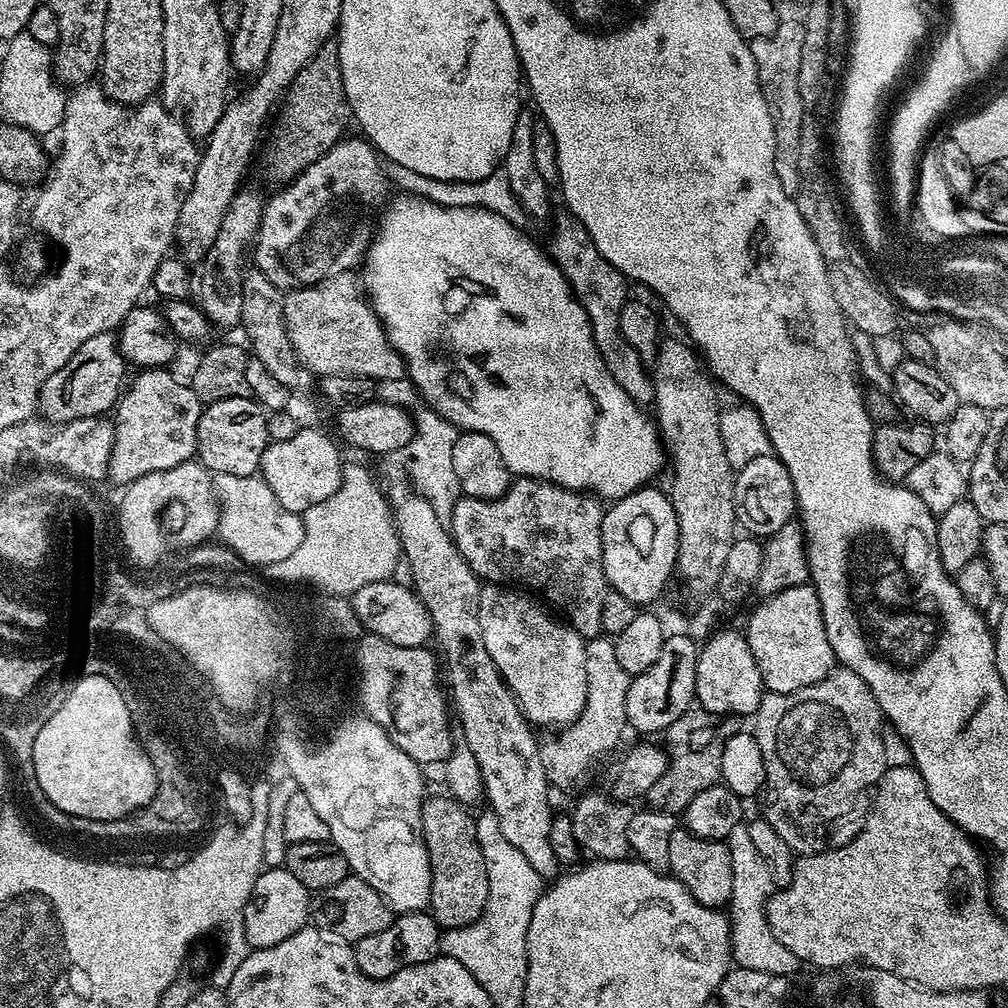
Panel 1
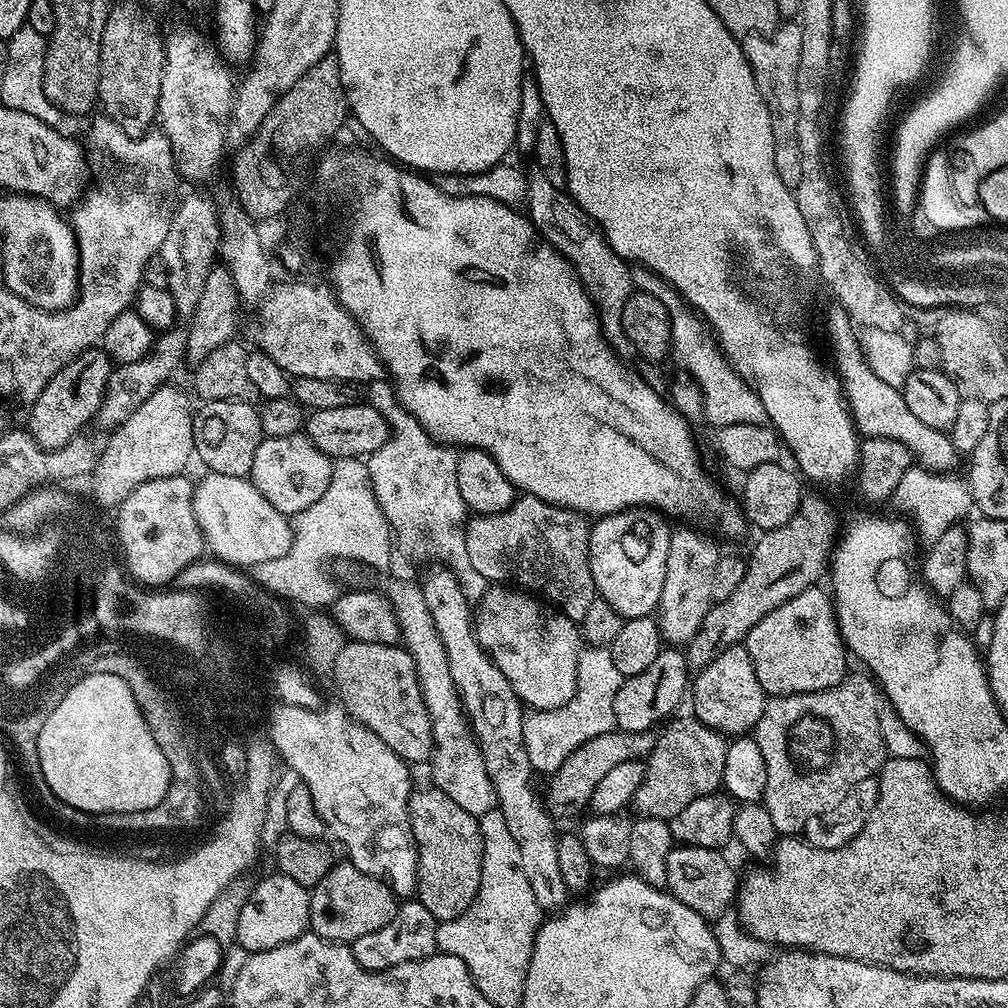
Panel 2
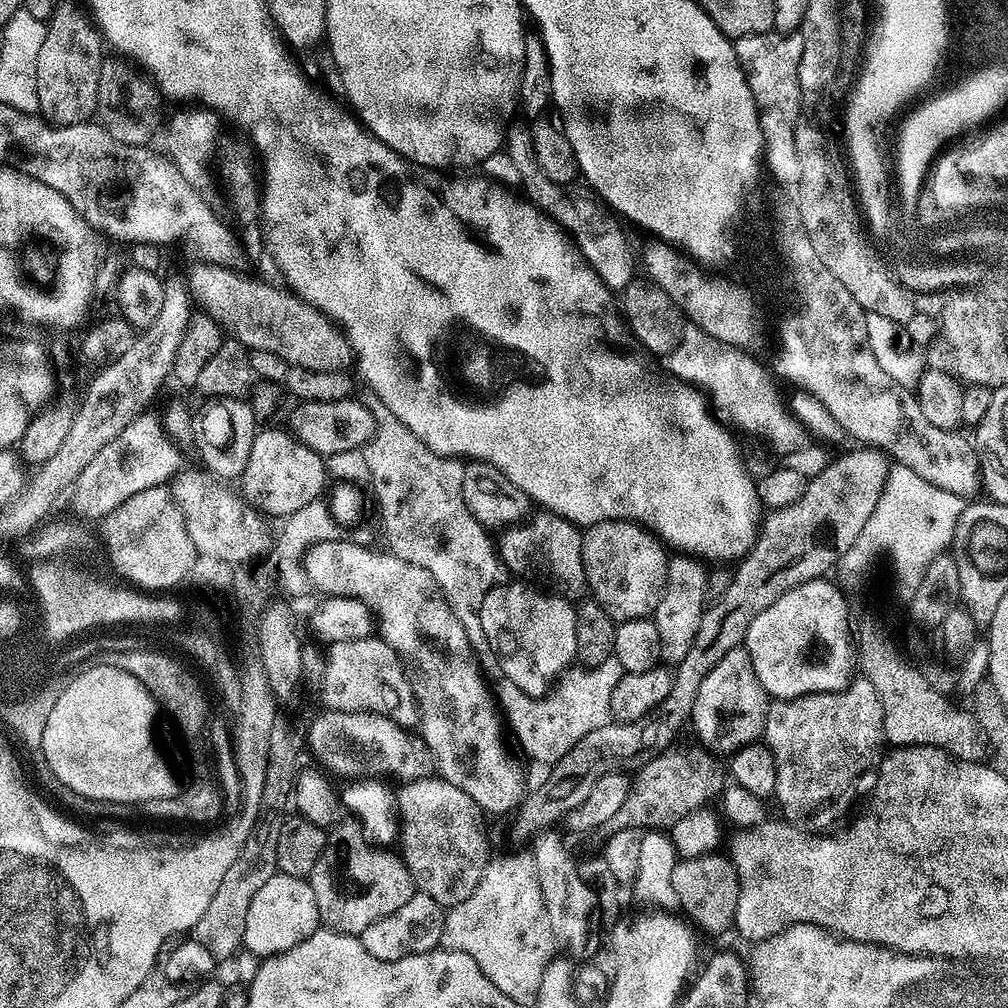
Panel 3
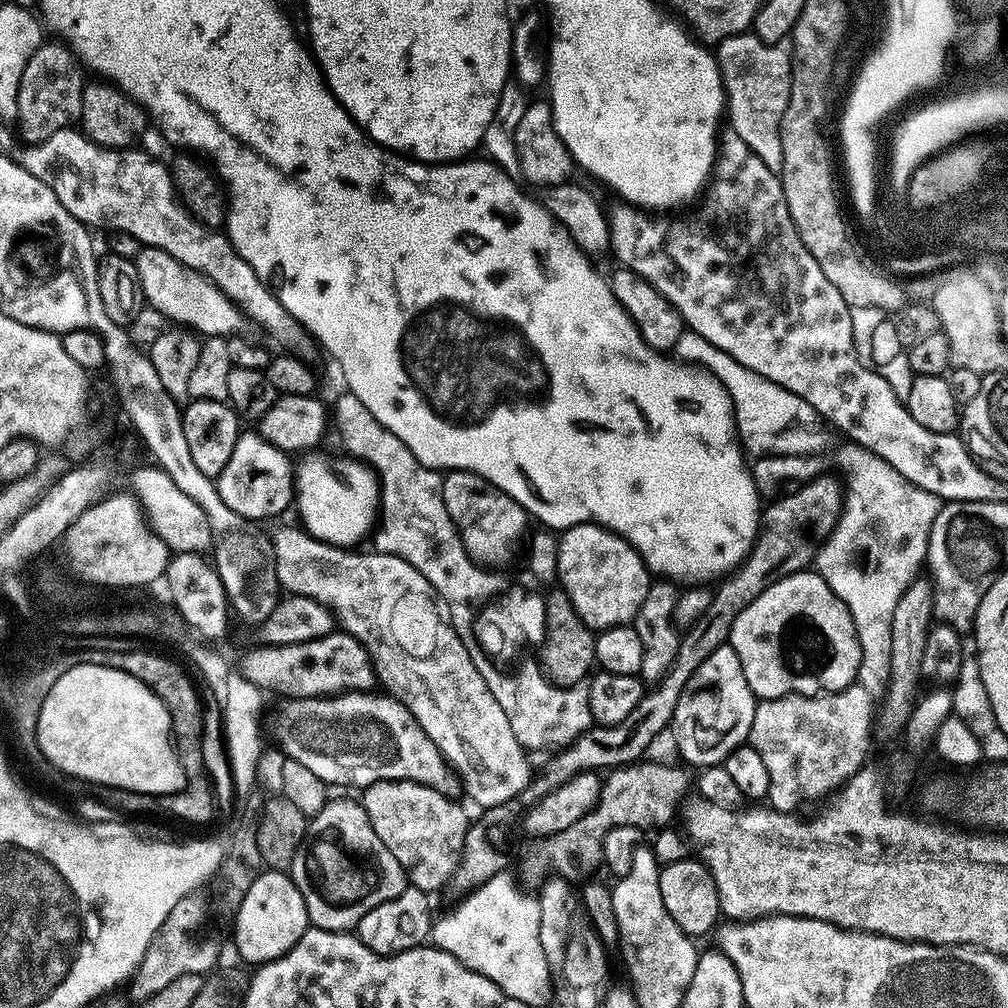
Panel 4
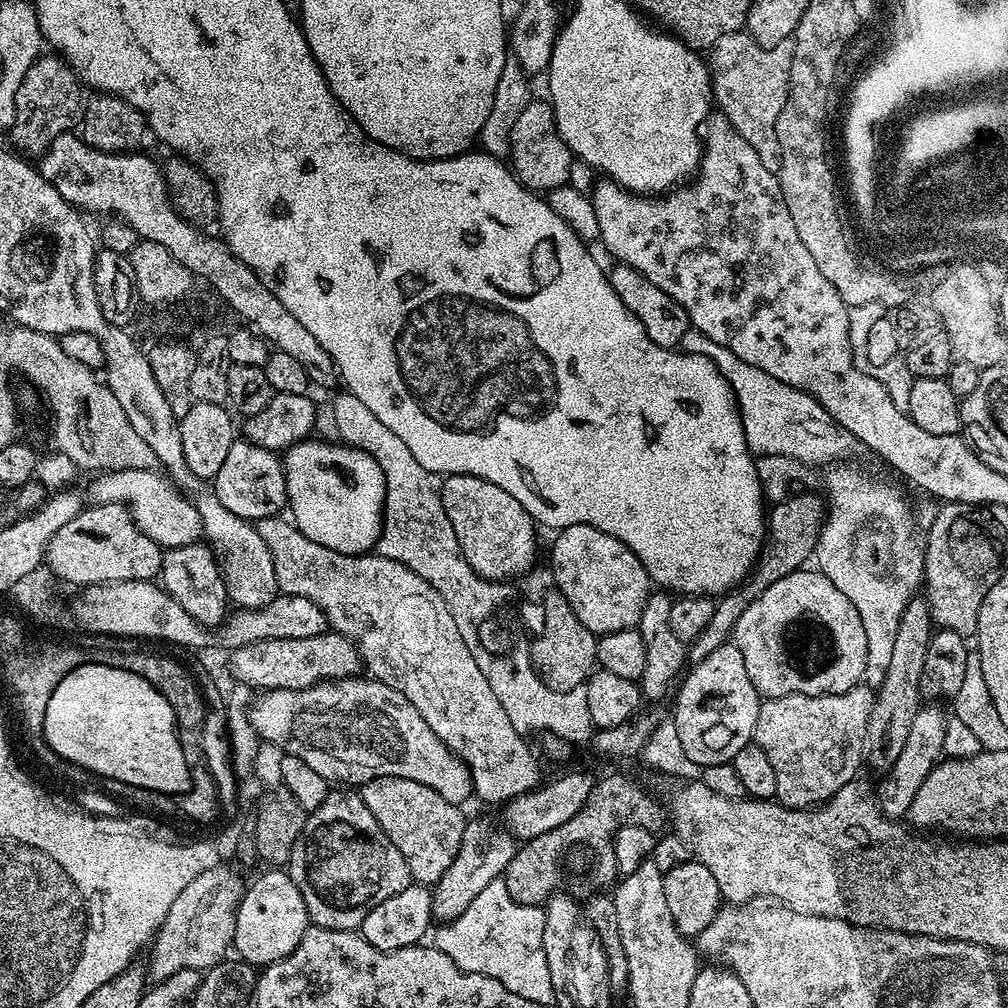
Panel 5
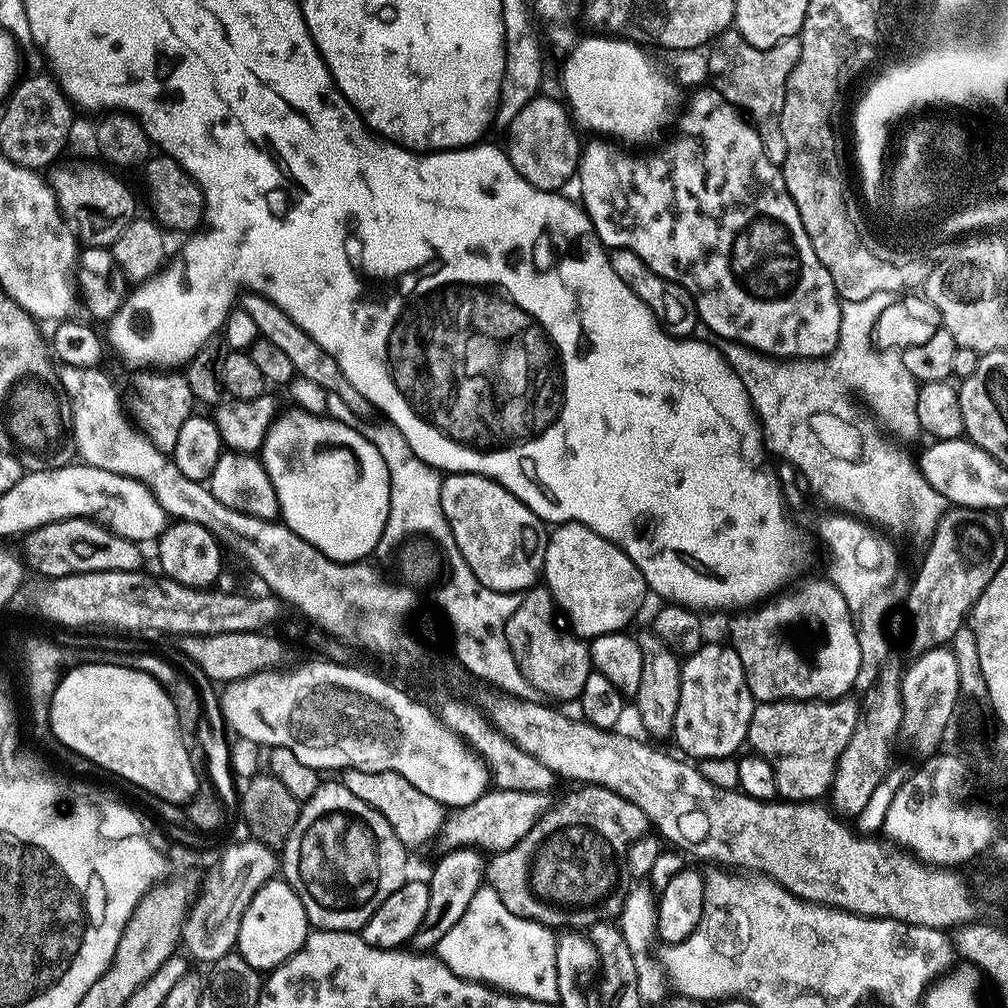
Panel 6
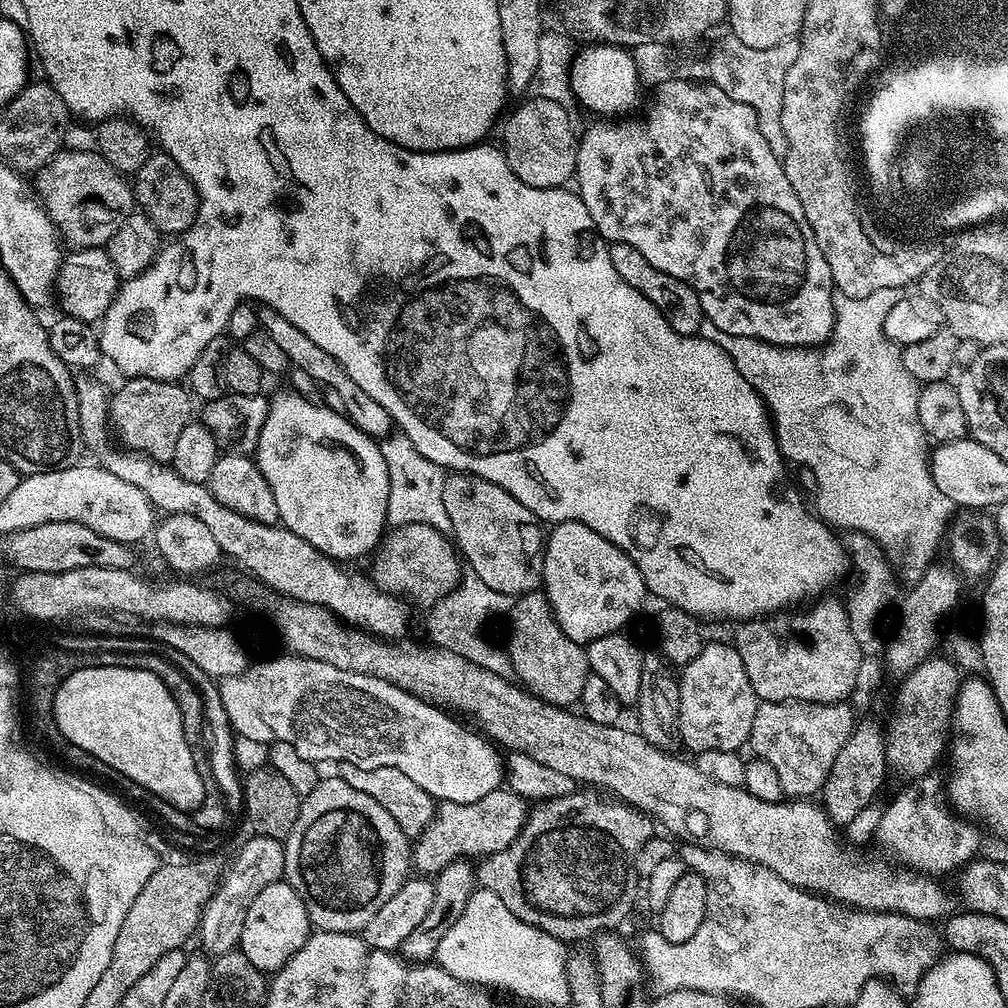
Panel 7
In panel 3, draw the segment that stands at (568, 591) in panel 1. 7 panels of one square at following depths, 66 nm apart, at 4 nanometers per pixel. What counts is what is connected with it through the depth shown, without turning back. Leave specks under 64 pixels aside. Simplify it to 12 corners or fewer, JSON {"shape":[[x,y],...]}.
{"shape":[[536,510],[499,533],[500,560],[532,586],[579,581],[578,532]]}

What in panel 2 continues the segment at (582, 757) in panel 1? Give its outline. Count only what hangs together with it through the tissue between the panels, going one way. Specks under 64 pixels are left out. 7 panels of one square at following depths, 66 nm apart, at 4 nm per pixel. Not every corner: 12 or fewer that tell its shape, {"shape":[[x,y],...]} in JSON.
{"shape":[[608,646],[578,654],[576,692],[527,713],[526,754],[555,774],[582,742],[617,731],[621,674]]}

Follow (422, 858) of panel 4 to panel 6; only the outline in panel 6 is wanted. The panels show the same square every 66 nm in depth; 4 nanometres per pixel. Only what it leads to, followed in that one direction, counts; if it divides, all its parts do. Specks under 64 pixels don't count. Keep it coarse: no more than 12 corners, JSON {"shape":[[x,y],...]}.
{"shape":[[346,770],[410,850],[443,831],[446,810],[393,771]]}

